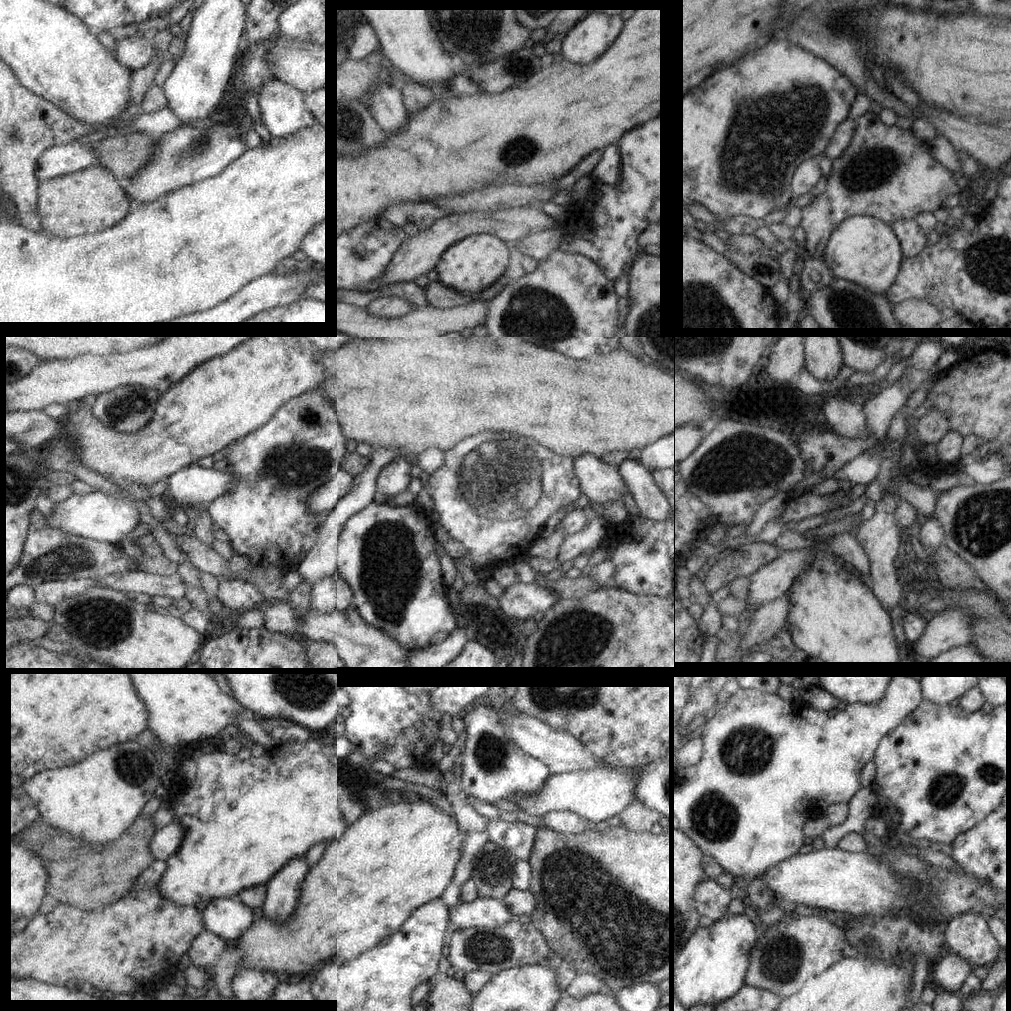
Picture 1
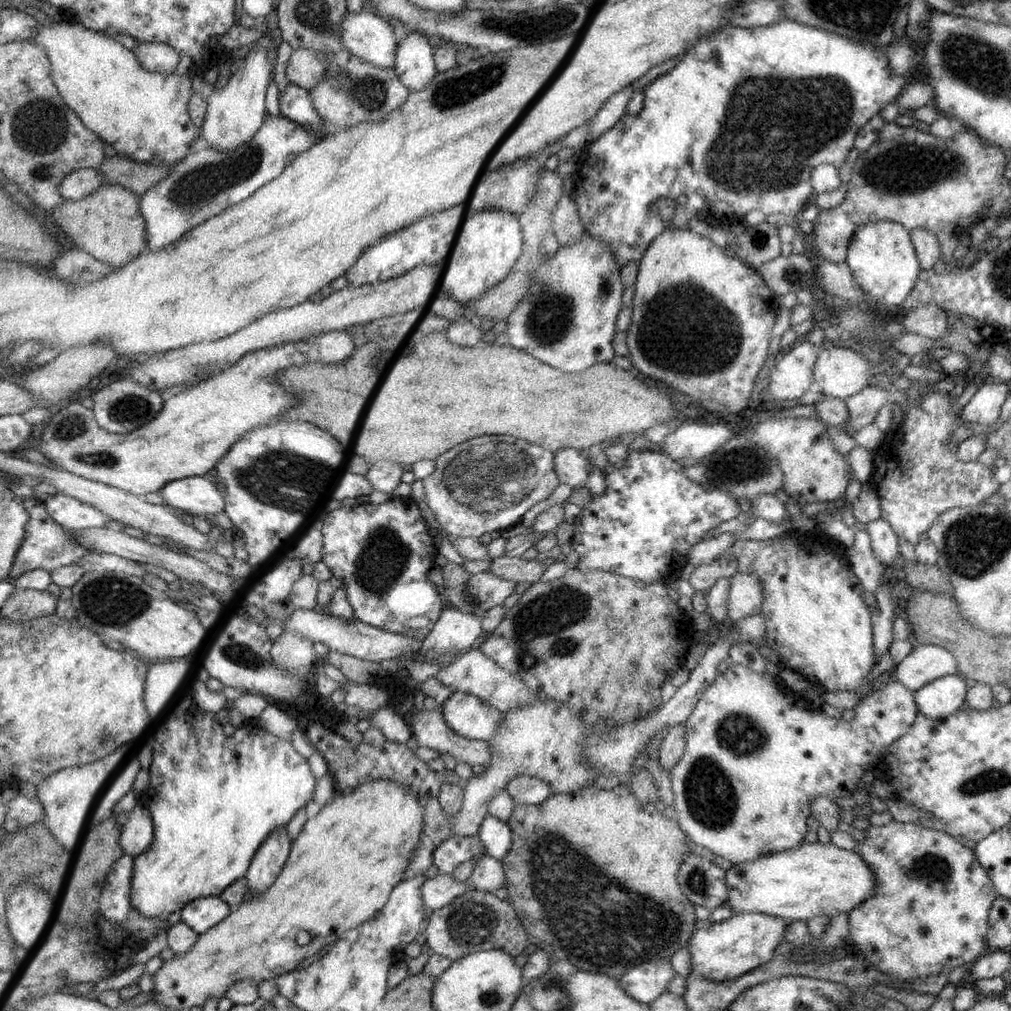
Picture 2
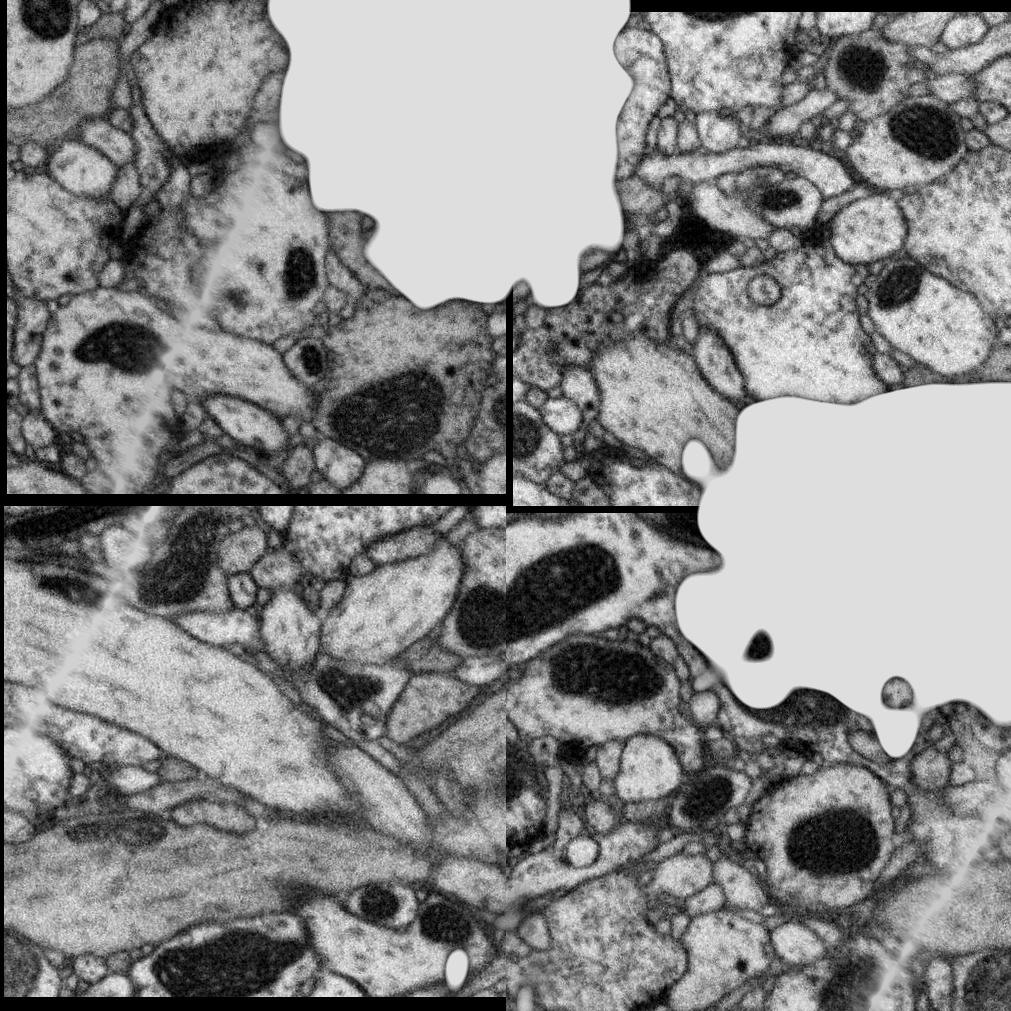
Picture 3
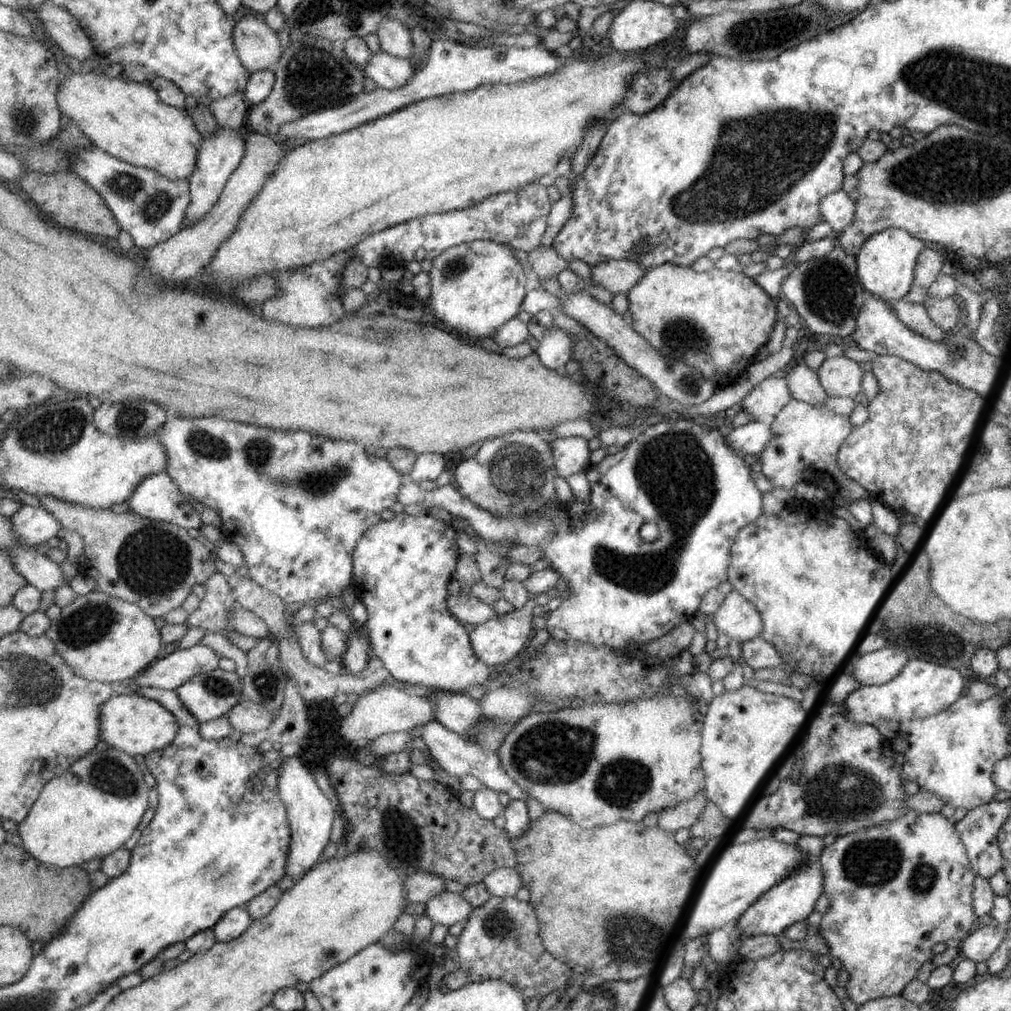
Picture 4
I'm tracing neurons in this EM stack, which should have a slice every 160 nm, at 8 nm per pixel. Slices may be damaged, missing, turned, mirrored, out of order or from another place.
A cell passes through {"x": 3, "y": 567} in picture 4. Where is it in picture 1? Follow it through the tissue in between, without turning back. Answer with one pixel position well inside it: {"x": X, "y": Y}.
{"x": 51, "y": 554}

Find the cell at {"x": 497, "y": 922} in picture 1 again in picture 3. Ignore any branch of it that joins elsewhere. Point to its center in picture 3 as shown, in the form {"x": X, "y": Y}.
{"x": 561, "y": 415}

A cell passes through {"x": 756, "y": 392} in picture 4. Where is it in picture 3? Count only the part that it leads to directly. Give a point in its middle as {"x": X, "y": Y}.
{"x": 741, "y": 888}

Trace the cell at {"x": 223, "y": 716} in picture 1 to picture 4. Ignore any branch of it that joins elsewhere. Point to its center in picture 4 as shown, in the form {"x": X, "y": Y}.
{"x": 131, "y": 723}

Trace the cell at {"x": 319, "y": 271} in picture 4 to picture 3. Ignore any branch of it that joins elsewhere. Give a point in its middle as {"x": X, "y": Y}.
{"x": 224, "y": 816}

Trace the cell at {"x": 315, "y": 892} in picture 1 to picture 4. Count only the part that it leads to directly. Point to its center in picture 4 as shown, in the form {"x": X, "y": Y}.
{"x": 344, "y": 905}

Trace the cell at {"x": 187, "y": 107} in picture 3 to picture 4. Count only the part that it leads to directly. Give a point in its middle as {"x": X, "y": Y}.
{"x": 826, "y": 602}

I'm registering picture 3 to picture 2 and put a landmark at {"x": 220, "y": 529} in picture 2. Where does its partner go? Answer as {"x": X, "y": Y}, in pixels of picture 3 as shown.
{"x": 812, "y": 44}

